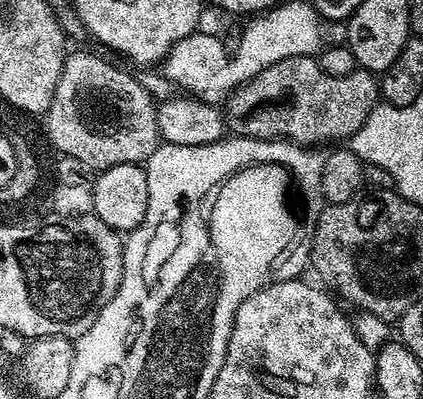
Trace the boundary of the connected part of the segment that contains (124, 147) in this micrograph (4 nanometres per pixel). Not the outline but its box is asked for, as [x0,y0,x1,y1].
[44,52,162,171]

